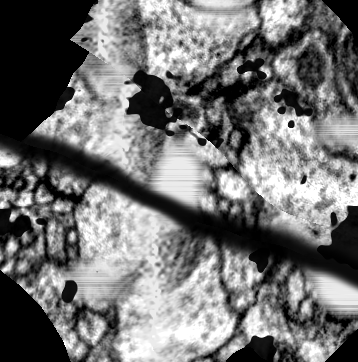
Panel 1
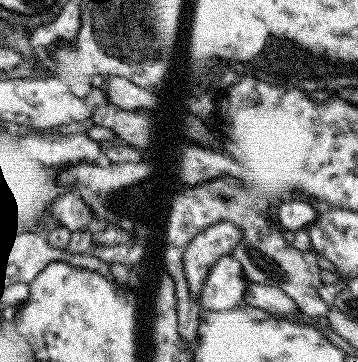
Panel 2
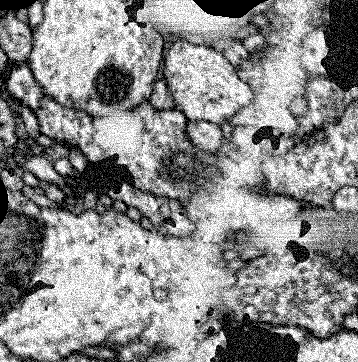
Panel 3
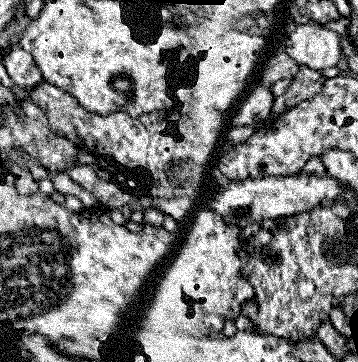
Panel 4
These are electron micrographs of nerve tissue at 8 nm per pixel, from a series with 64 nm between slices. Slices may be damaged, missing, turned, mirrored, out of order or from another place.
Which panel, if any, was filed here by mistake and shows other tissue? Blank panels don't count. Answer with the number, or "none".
2

